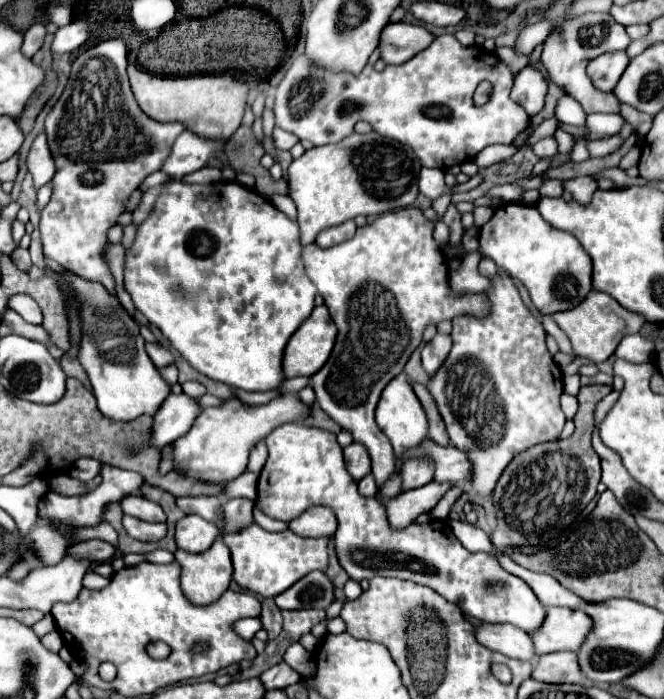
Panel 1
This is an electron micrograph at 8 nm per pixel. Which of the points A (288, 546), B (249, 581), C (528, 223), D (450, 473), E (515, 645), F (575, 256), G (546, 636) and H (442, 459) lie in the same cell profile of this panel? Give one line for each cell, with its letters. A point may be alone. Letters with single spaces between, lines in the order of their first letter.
A B
C F
D H
E
G

